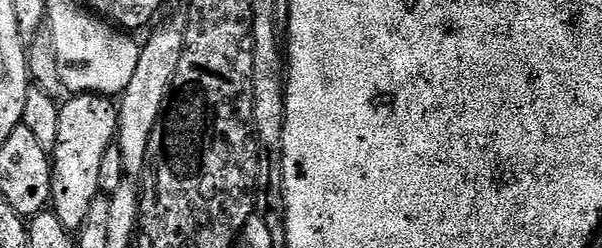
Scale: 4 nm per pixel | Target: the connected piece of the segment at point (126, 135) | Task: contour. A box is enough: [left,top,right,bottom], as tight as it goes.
[116,16,186,176]

